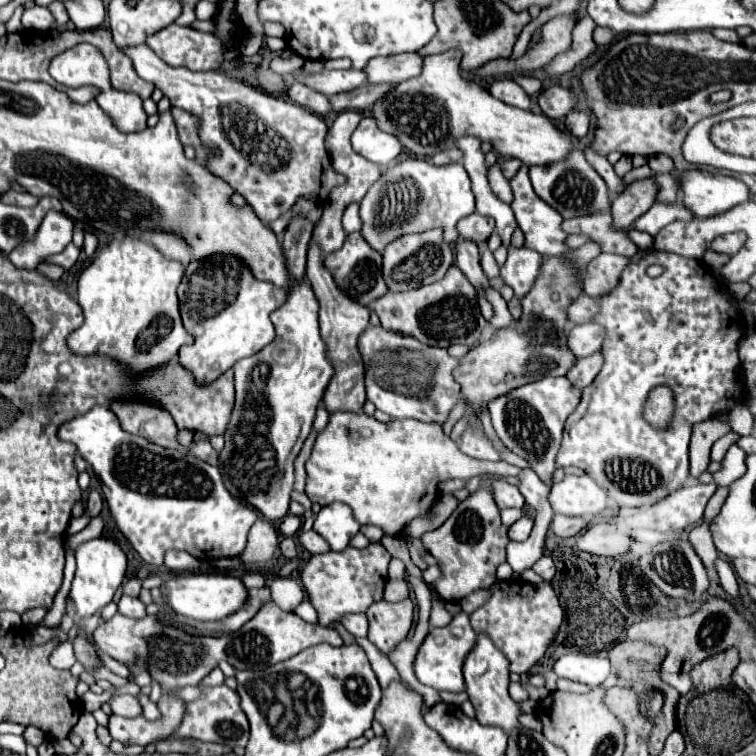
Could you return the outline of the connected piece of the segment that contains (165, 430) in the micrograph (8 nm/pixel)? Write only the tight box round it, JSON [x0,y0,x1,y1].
[112,403,190,453]

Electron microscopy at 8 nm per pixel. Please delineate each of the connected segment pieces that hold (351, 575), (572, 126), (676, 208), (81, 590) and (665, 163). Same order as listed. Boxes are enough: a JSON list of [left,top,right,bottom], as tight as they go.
[[300,543,390,627],[566,113,590,137],[634,203,694,237],[70,537,126,619],[648,157,674,175]]

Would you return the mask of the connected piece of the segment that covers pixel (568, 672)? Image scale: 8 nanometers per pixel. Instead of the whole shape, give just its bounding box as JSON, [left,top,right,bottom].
[554,651,612,687]

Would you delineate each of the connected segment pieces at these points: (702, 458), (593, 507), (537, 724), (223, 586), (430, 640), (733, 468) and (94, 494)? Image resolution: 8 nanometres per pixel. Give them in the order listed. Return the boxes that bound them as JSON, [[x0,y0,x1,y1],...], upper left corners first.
[[690,417,728,479],[550,475,606,517],[519,713,542,731],[160,573,246,621],[414,613,476,691],[714,443,746,485],[86,489,102,517]]

